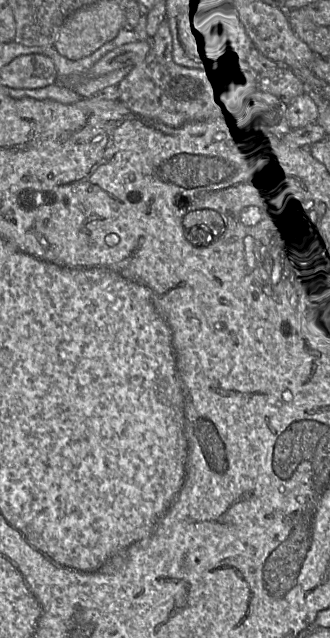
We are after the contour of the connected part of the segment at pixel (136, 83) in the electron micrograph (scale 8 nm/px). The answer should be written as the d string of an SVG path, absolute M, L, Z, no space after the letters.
M166 17L159 25L156 34L150 38L150 47L144 61L134 66L129 75L117 85L120 89L120 101L132 112L171 127L180 127L186 123L205 121L227 115L227 95L230 83L226 74L221 69L195 69L178 65L172 55L172 33Z

